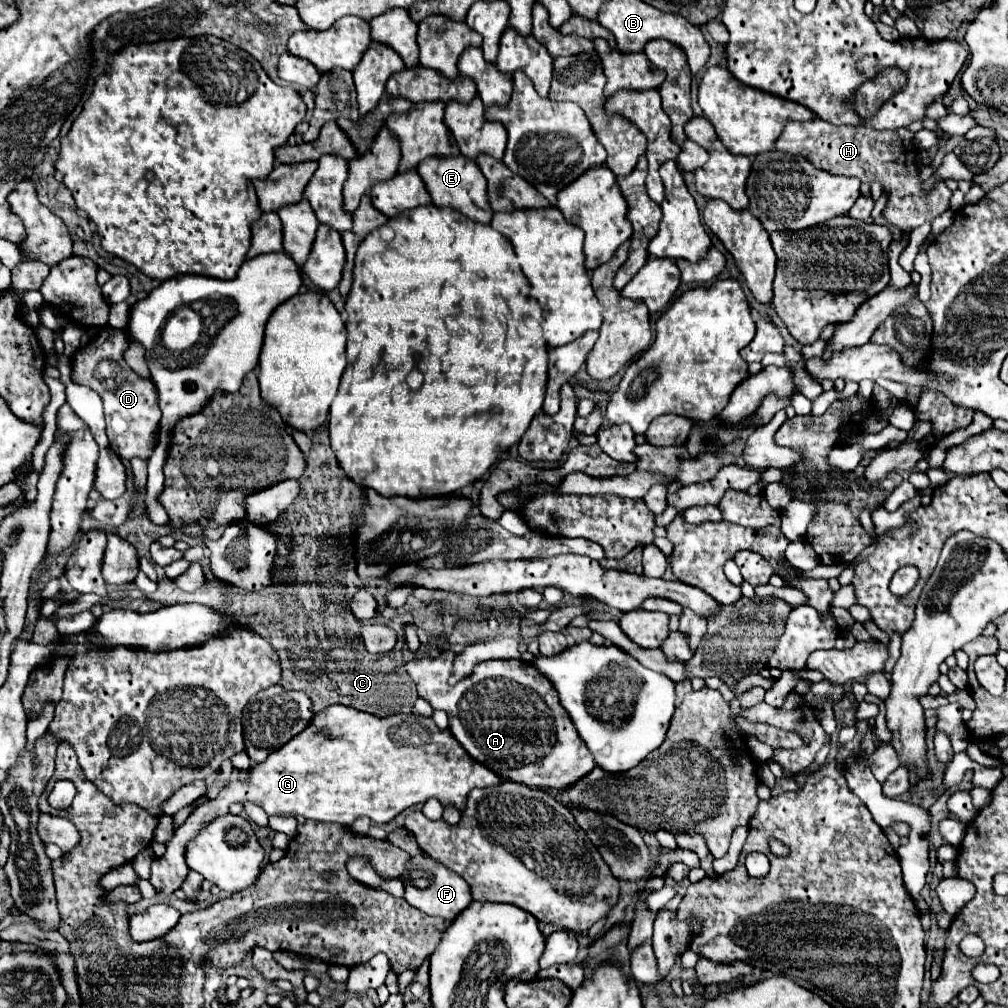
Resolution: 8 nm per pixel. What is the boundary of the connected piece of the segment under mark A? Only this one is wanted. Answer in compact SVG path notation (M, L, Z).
M442 652L440 658L418 658L408 662L406 670L418 688L418 696L424 698L434 710L444 710L450 718L454 718L454 724L448 724L448 728L476 762L484 764L504 780L558 794L592 772L596 764L588 748L584 748L572 720L568 720L570 716L560 704L556 688L542 672L536 672L536 668L524 660L486 660L474 668L472 676L450 686L448 678L454 656L454 652Z

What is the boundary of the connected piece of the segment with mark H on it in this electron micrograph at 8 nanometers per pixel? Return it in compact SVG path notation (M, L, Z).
M788 122L780 140L776 140L778 152L792 152L794 156L808 156L812 164L824 168L832 174L856 176L862 182L882 182L884 190L890 192L886 210L882 212L888 224L894 224L900 232L910 232L924 222L932 222L936 216L950 208L952 190L940 180L936 182L932 194L922 194L922 182L918 178L916 166L916 146L914 132L898 128L896 132L874 132L870 128L852 128L852 126L834 126L828 122Z

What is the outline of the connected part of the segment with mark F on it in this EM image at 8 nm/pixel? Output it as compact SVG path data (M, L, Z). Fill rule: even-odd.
M428 854L412 856L404 868L404 874L400 876L404 888L406 888L406 902L418 910L422 910L428 916L440 916L446 922L452 922L470 902L470 886L462 880L460 874L454 870L448 870L442 862L430 858Z

